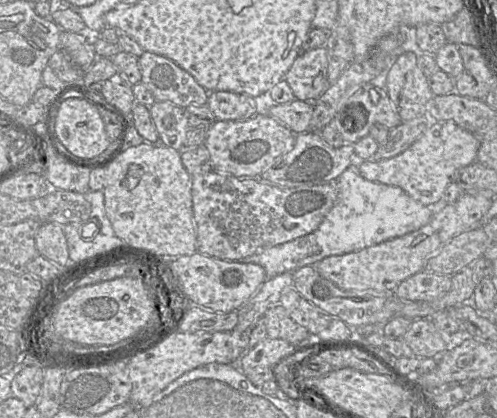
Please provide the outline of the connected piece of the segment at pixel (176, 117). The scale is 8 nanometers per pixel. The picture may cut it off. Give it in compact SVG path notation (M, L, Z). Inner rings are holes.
M155 101L149 111L163 144L182 151L190 129L184 108L170 101Z

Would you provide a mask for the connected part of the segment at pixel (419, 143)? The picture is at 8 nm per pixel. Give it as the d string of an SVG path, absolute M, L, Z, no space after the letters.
M431 121L425 132L405 151L386 160L358 161L359 172L366 180L398 186L421 204L436 207L442 204L446 187L454 182L455 173L477 161L481 141L453 121Z

